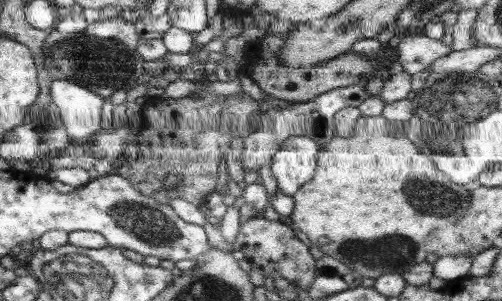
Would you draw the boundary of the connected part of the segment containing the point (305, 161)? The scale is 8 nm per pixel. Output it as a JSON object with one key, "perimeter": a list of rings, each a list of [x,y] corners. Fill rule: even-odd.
{"perimeter":[[[289,136],[279,145],[277,151],[272,155],[270,171],[276,179],[276,187],[285,195],[292,196],[299,187],[311,181],[316,168],[318,148],[318,143],[305,136]]]}

